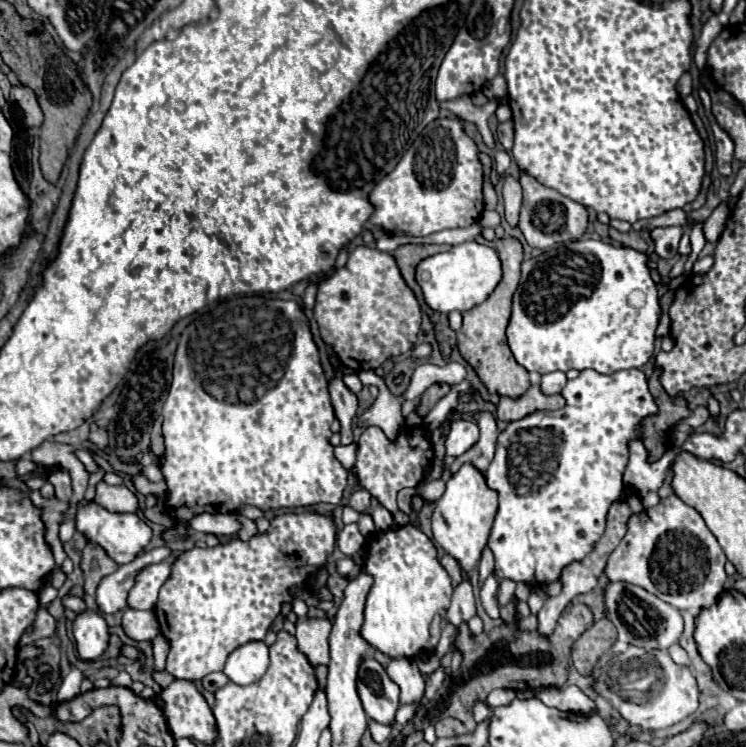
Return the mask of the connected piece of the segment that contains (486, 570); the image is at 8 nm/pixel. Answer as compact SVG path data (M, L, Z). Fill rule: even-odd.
M483 553L481 557L481 563L479 563L479 589L483 587L483 581L487 575L491 575L493 569L491 569L491 553Z

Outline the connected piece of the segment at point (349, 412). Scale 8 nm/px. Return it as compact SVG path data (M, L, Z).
M335 367L333 371L337 373L337 377L333 377L329 381L331 403L335 409L335 417L341 423L341 445L349 445L349 443L353 443L353 419L355 419L355 411L357 411L357 397L355 397L355 393L351 393L345 387L343 379L339 377L343 367Z

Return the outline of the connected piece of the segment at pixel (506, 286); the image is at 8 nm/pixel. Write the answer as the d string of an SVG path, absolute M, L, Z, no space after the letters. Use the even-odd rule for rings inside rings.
M501 237L495 241L489 241L489 245L497 251L501 265L503 265L503 277L501 283L495 287L493 295L485 299L485 303L469 309L463 313L463 325L457 331L457 347L463 359L475 369L479 379L487 385L489 391L495 391L505 397L521 397L529 389L529 375L527 371L513 359L507 339L505 339L505 327L509 323L511 315L511 297L519 285L519 267L523 261L523 247L515 237Z

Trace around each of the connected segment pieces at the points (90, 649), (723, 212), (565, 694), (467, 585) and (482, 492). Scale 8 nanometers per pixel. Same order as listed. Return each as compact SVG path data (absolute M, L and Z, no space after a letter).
M91 609L77 613L73 621L73 635L81 659L93 661L107 649L107 641L109 641L107 623L99 613Z
M719 205L711 213L711 217L703 221L703 235L705 235L707 241L717 241L721 237L721 231L725 231L725 223L727 223L727 217L729 217L727 213L729 213L727 205Z
M575 685L565 687L565 689L537 689L533 693L545 705L555 707L559 711L571 711L577 715L595 715L597 713L595 703Z
M463 579L453 593L451 607L447 611L447 621L459 627L463 621L469 621L475 615L475 595L469 579Z
M465 463L457 473L449 477L445 493L435 505L433 539L459 561L463 571L471 571L479 563L481 551L487 545L495 513L497 513L497 493L491 487L487 487L485 477L481 471L477 471L477 467Z

